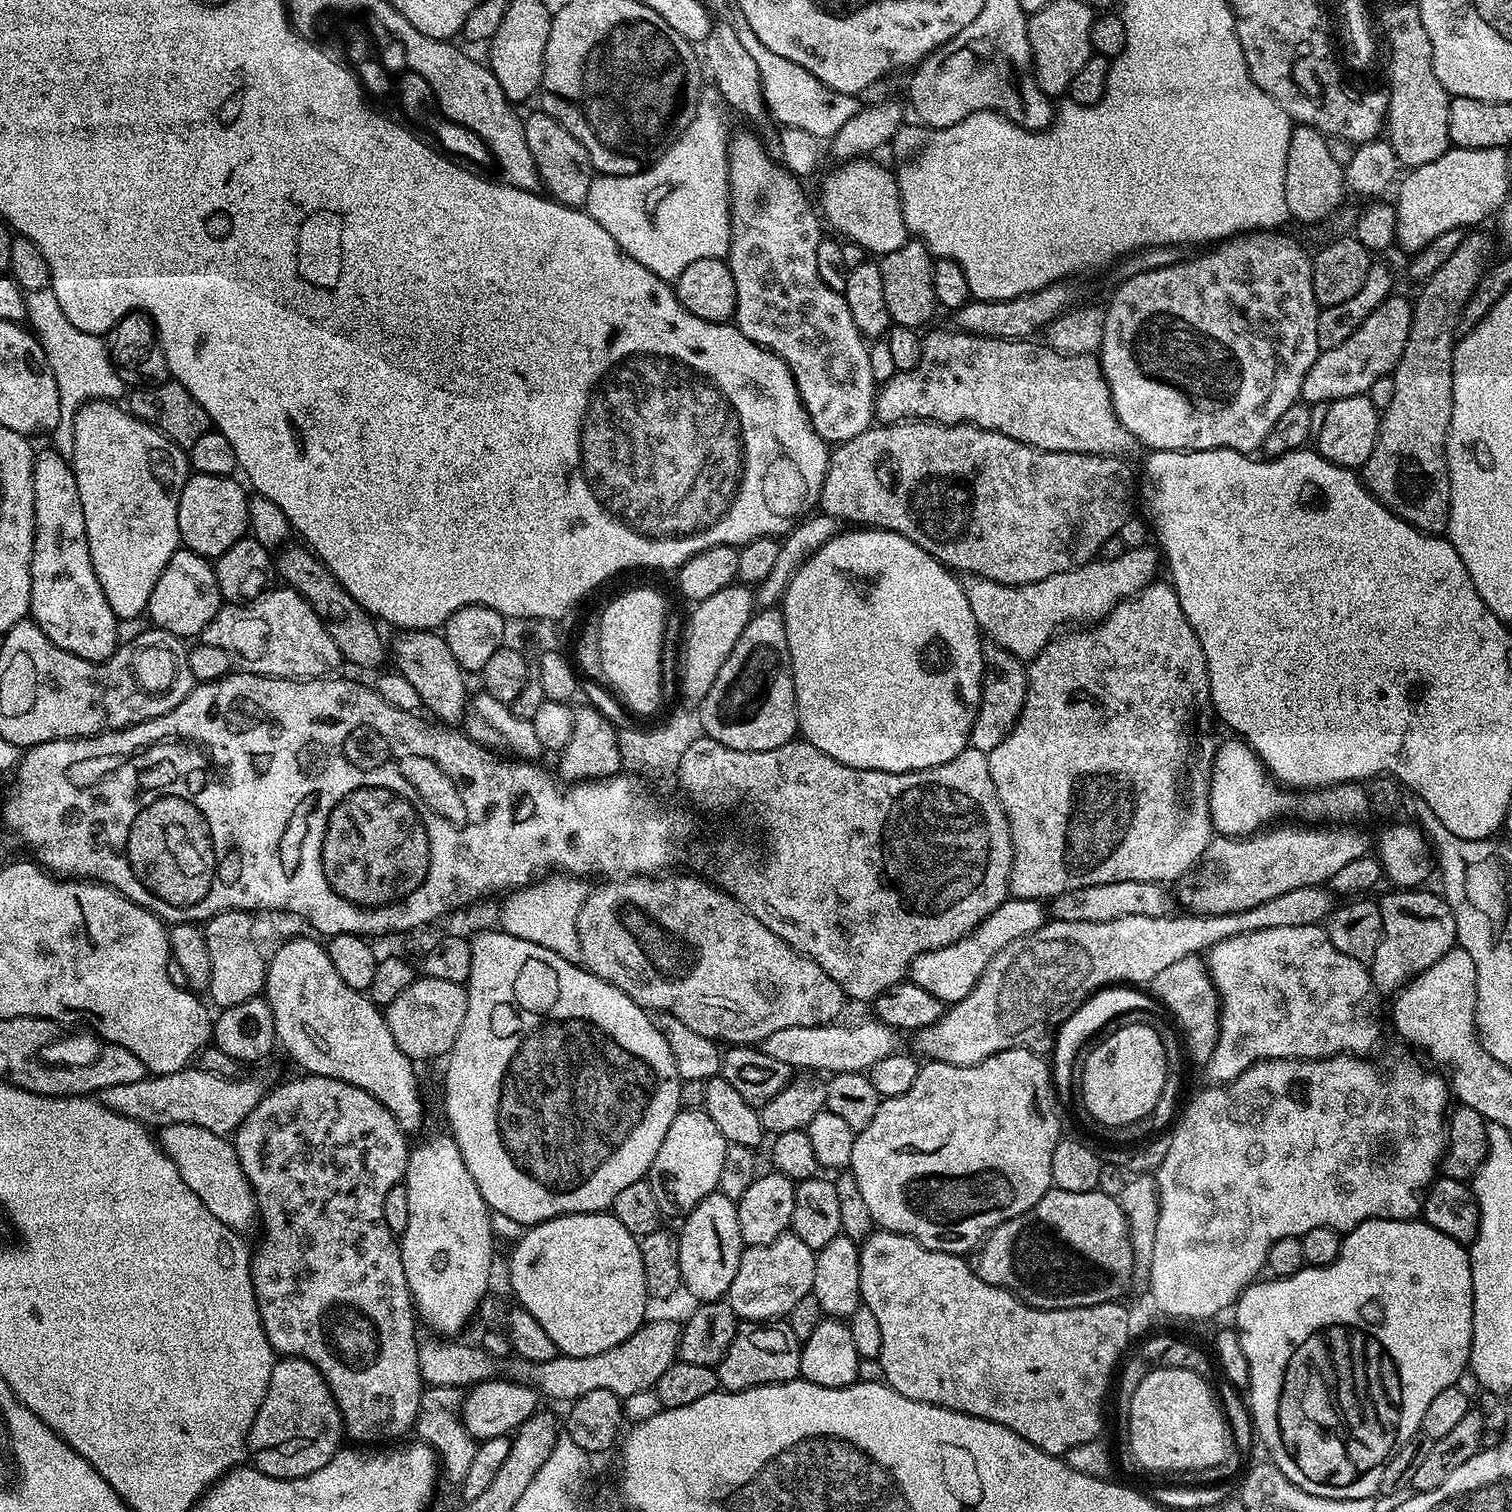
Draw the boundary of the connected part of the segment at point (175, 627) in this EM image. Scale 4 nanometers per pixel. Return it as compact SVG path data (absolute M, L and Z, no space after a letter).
M177 550L170 558L166 570L158 578L154 594L150 594L146 616L147 619L152 619L151 623L155 627L175 636L199 637L204 627L218 614L221 606L222 597L218 590L215 567L197 552Z

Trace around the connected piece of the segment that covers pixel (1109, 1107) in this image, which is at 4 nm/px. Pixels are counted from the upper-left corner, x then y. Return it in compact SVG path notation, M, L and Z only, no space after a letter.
M1148 1022L1129 1024L1125 1029L1118 1030L1116 1034L1111 1034L1101 1044L1097 1044L1095 1050L1084 1059L1082 1071L1078 1076L1078 1092L1079 1095L1080 1092L1084 1095L1083 1107L1096 1119L1097 1125L1120 1127L1123 1124L1141 1123L1145 1117L1151 1115L1166 1083L1167 1060L1163 1040L1164 1037Z

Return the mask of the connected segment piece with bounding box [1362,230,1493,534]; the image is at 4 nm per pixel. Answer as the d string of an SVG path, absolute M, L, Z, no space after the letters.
M1472 230L1465 235L1458 250L1450 254L1450 259L1443 266L1434 270L1429 280L1423 281L1421 288L1424 289L1420 297L1415 297L1408 341L1402 350L1402 358L1390 373L1394 382L1394 399L1390 406L1382 409L1374 454L1370 454L1362 469L1364 484L1375 500L1385 504L1398 518L1414 525L1419 532L1443 533L1450 518L1450 474L1446 442L1452 421L1452 353L1454 337L1457 335L1456 323L1461 323L1470 294L1474 294L1474 286L1478 286L1493 259L1492 240L1480 231L1484 230Z

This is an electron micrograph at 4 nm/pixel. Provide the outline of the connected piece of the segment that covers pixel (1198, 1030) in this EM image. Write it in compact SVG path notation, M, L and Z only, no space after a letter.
M1196 954L1171 963L1166 966L1166 970L1154 974L1150 992L1165 1009L1172 1011L1173 1018L1180 1023L1180 1028L1184 1031L1182 1044L1187 1055L1192 1055L1200 1066L1207 1065L1220 1029L1220 997L1216 995L1216 987L1208 975L1207 963Z

